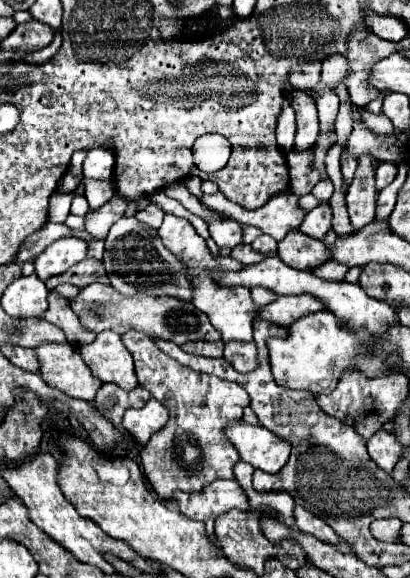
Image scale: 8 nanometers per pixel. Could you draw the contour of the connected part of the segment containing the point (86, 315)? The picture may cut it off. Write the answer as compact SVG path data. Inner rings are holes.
M91 284L89 288L83 288L81 294L73 300L69 300L73 312L79 316L81 324L91 332L103 332L113 330L117 334L125 334L127 330L139 330L147 336L171 340L175 344L185 344L189 340L221 340L219 332L211 326L207 314L199 312L193 302L183 302L171 296L147 296L147 294L135 294L135 296L121 296L113 286L107 284Z

